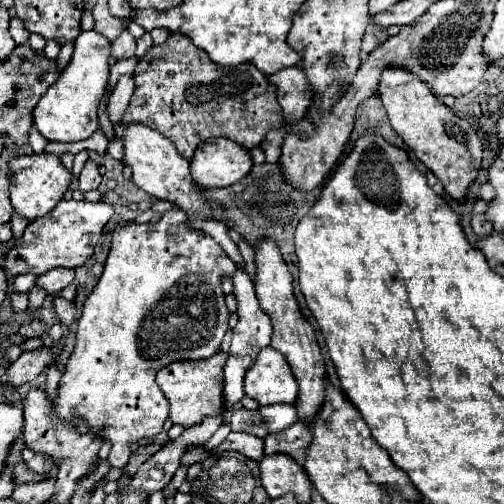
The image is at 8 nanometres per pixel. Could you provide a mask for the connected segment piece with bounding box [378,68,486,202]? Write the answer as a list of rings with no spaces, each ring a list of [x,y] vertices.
[[[386,68],[380,80],[378,96],[388,112],[392,128],[402,136],[404,144],[414,150],[416,158],[434,172],[434,176],[444,184],[450,198],[464,202],[468,188],[482,168],[482,150],[486,142],[478,132],[462,118],[458,118],[448,106],[444,106],[414,74],[402,68]]]

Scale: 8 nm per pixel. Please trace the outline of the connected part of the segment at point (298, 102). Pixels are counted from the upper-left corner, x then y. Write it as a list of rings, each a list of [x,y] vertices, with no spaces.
[[[298,66],[284,68],[268,80],[278,88],[278,102],[284,110],[284,124],[296,124],[304,118],[310,102],[312,102],[312,86],[308,86],[308,78]]]

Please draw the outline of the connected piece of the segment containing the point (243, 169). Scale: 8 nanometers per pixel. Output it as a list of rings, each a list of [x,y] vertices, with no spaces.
[[[214,138],[198,146],[192,164],[192,178],[204,188],[232,186],[252,170],[250,150],[228,138]]]

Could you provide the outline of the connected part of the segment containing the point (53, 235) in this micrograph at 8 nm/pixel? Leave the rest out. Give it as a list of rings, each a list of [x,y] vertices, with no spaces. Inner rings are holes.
[[[60,200],[56,208],[40,218],[36,218],[24,232],[16,246],[6,254],[2,266],[6,272],[18,274],[46,274],[58,266],[78,268],[82,266],[96,250],[96,244],[102,236],[102,228],[114,214],[112,204],[100,202],[76,202],[76,200]]]

